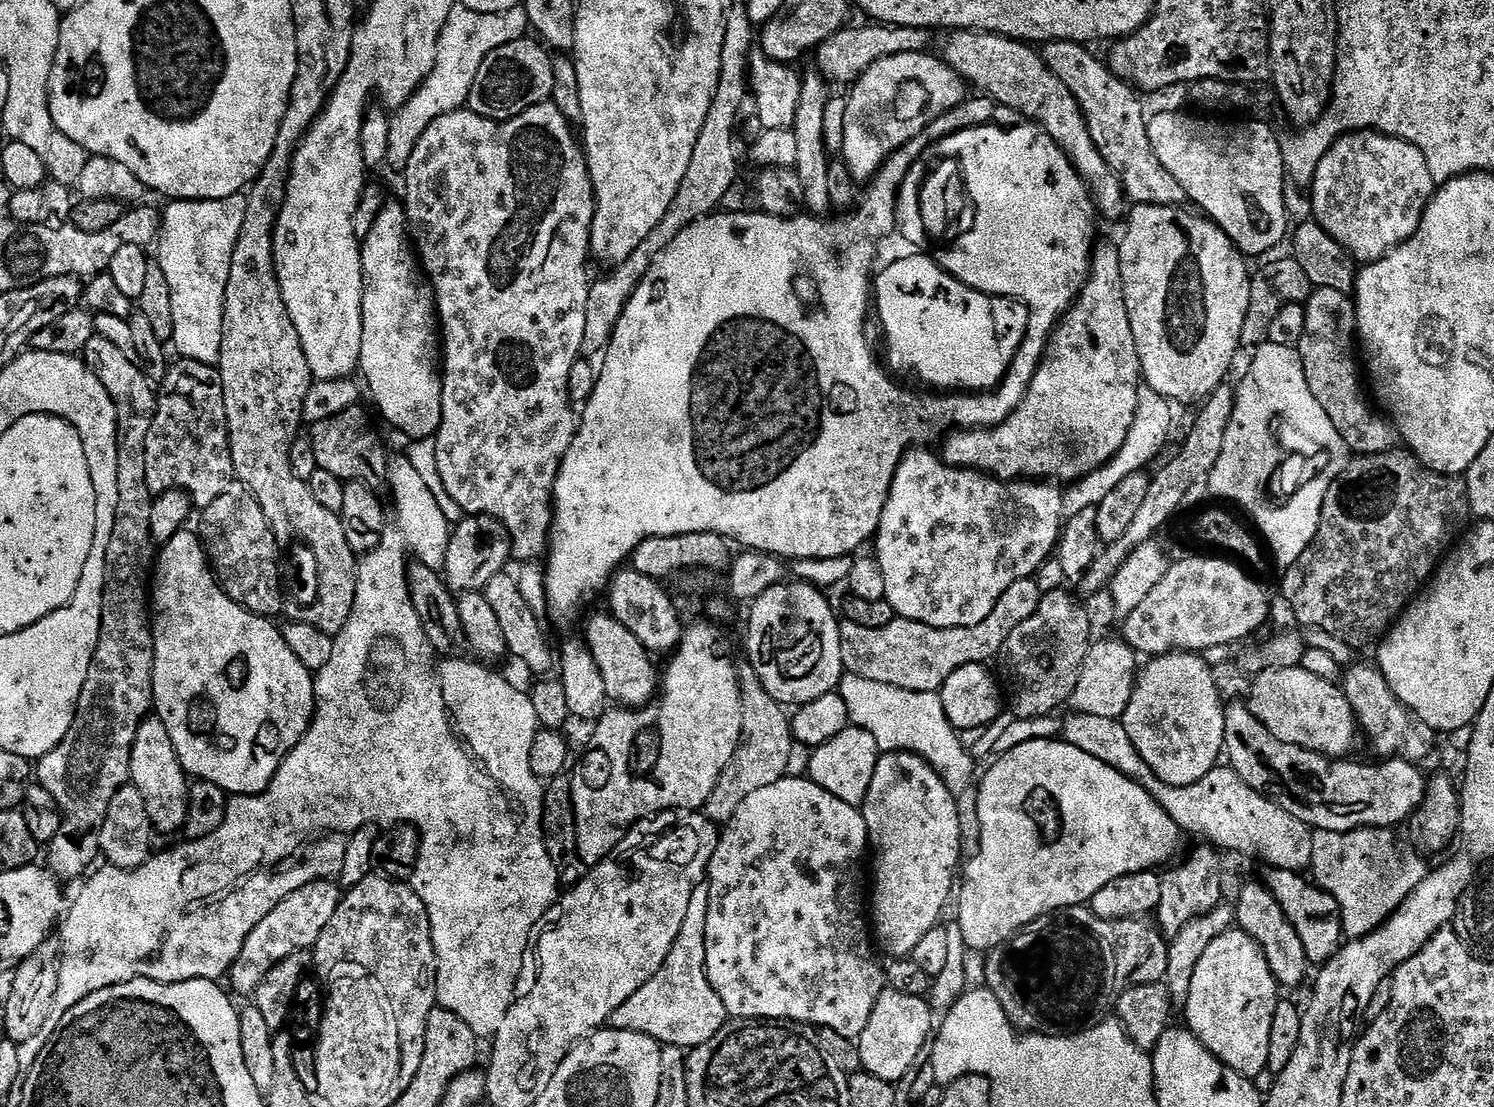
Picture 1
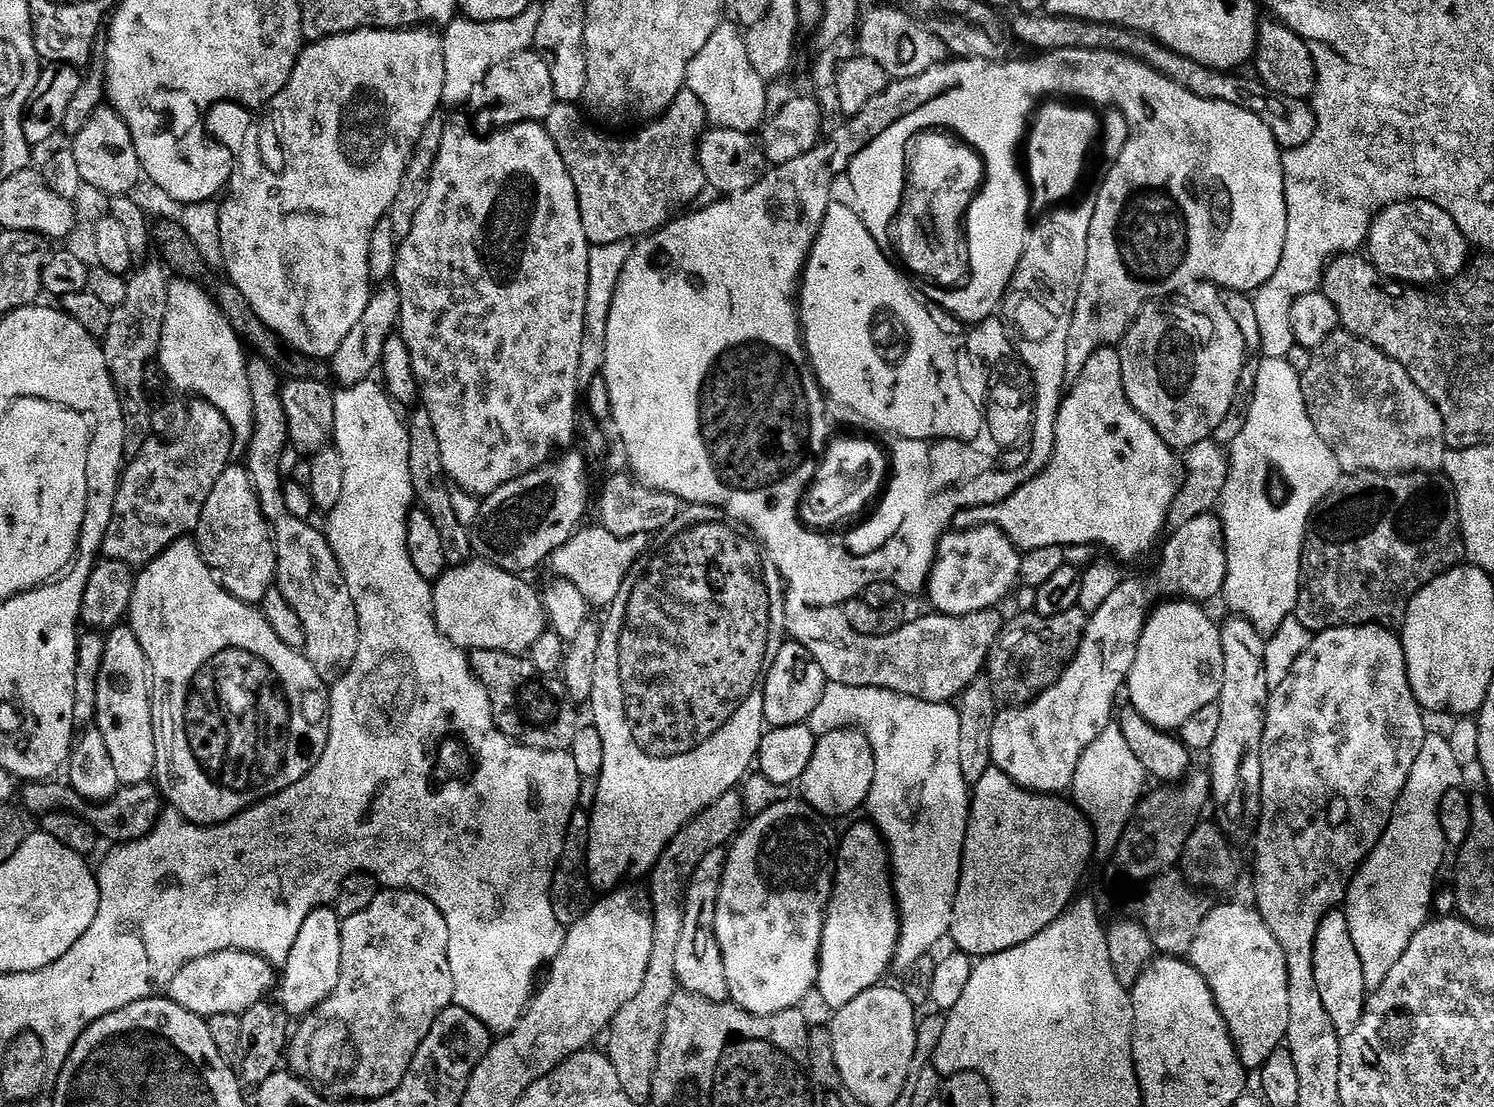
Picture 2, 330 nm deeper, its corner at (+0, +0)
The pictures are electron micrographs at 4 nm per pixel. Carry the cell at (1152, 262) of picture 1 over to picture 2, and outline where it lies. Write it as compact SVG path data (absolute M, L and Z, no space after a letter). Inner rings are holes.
M1203 283L1191 293L1189 304L1153 302L1140 311L1140 317L1128 327L1122 347L1122 380L1126 398L1173 450L1187 450L1198 442L1213 439L1228 417L1238 390L1238 378L1246 366L1246 349L1242 333L1223 305L1221 293L1211 284Z

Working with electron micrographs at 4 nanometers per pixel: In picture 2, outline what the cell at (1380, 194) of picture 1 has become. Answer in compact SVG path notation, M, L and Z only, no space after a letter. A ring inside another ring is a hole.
M1404 200L1377 214L1368 235L1366 256L1389 281L1409 286L1432 286L1428 284L1435 280L1455 281L1469 263L1468 248L1469 240L1446 210L1425 200Z

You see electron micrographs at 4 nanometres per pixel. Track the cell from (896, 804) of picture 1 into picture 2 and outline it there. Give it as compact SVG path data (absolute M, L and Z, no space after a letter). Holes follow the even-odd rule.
M871 822L856 824L844 837L839 837L834 852L834 879L832 897L828 899L828 909L824 915L822 946L820 947L820 969L816 979L815 991L820 992L829 1010L854 1002L858 994L877 987L880 980L893 967L896 947L900 937L900 911L896 905L894 877L890 867L888 845L883 836Z

